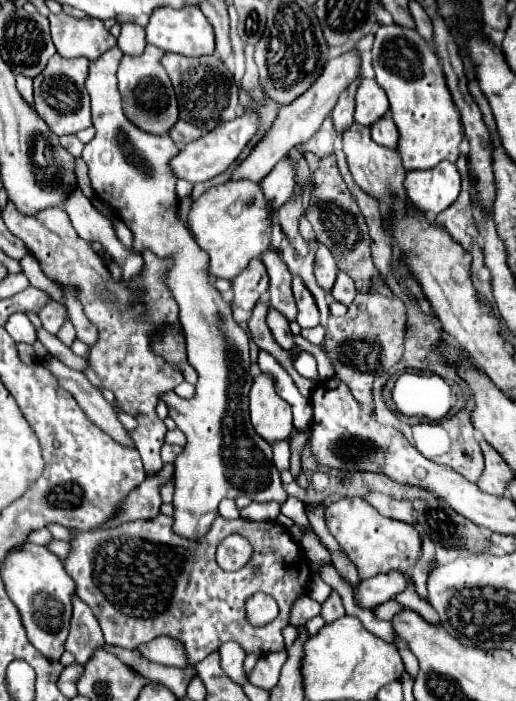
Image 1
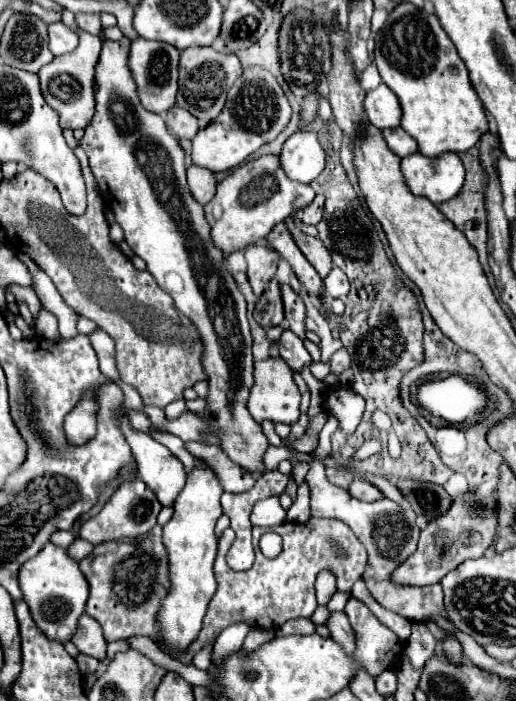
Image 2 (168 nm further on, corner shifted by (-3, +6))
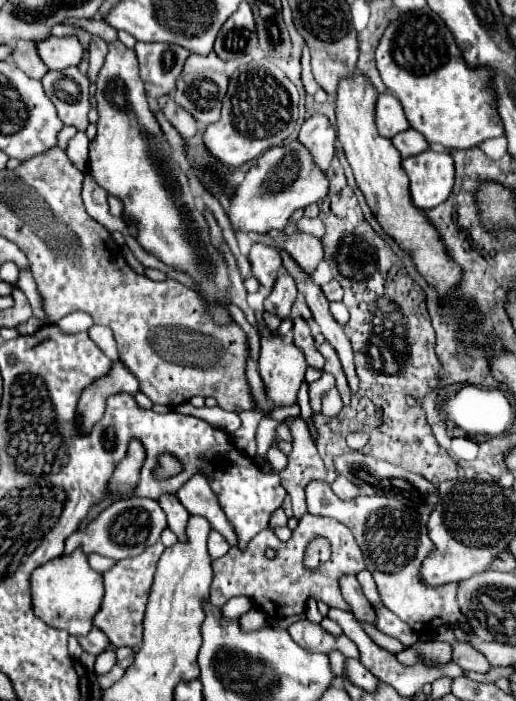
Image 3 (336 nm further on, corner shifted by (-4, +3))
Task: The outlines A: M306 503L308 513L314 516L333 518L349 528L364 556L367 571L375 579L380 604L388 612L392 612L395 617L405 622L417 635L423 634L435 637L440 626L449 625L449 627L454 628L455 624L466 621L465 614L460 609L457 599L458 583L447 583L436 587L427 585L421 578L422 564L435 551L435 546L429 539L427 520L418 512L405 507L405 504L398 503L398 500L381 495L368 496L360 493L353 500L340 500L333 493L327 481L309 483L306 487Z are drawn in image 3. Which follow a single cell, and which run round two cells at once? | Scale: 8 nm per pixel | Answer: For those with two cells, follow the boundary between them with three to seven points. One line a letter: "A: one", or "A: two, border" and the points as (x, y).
A: one

